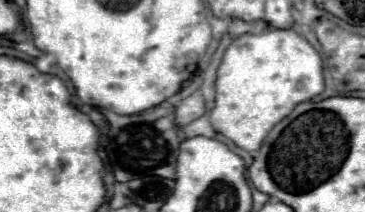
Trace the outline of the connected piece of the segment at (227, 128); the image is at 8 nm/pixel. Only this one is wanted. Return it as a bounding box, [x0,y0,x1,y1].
[212,29,324,151]

